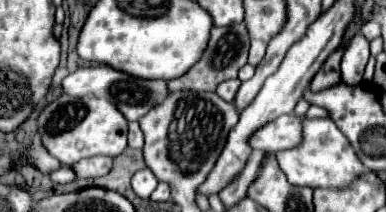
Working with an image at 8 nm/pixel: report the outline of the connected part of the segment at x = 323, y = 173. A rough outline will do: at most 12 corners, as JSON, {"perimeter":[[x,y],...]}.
{"perimeter":[[302,116],[276,154],[294,186],[348,186],[366,168],[330,118]]}

